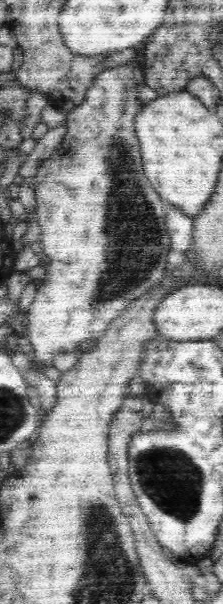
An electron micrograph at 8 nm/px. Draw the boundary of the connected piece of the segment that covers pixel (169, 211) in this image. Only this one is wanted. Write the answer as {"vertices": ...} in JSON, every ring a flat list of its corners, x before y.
{"vertices":[[166,206,165,225,175,252,184,253,193,247,193,224,192,217,181,211,181,208]]}

